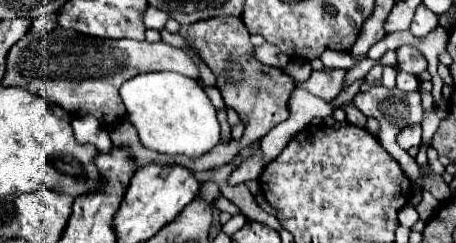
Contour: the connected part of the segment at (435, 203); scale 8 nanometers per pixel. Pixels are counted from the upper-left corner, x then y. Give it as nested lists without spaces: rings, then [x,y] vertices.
[[[423,190],[422,195],[423,200],[416,206],[416,210],[420,219],[424,222],[428,222],[439,211],[440,207],[438,206],[440,205],[440,202],[427,191]]]

